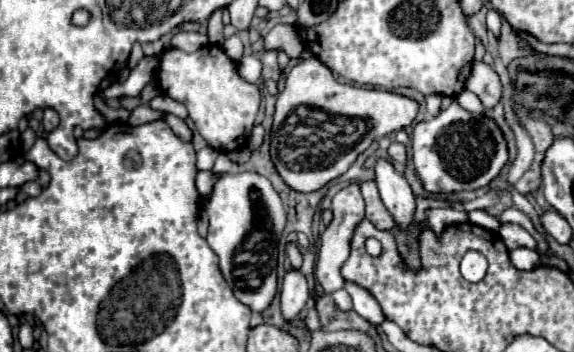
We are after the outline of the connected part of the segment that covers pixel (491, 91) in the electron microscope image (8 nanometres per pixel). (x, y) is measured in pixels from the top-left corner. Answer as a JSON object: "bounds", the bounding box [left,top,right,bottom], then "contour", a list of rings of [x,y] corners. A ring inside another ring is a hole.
{"bounds":[464,61,502,109],"contour":[[[482,61],[472,63],[472,71],[470,71],[470,77],[466,79],[464,87],[478,95],[484,109],[496,107],[496,103],[502,99],[502,85],[500,85],[498,75],[492,71],[490,65],[486,65]]]}

